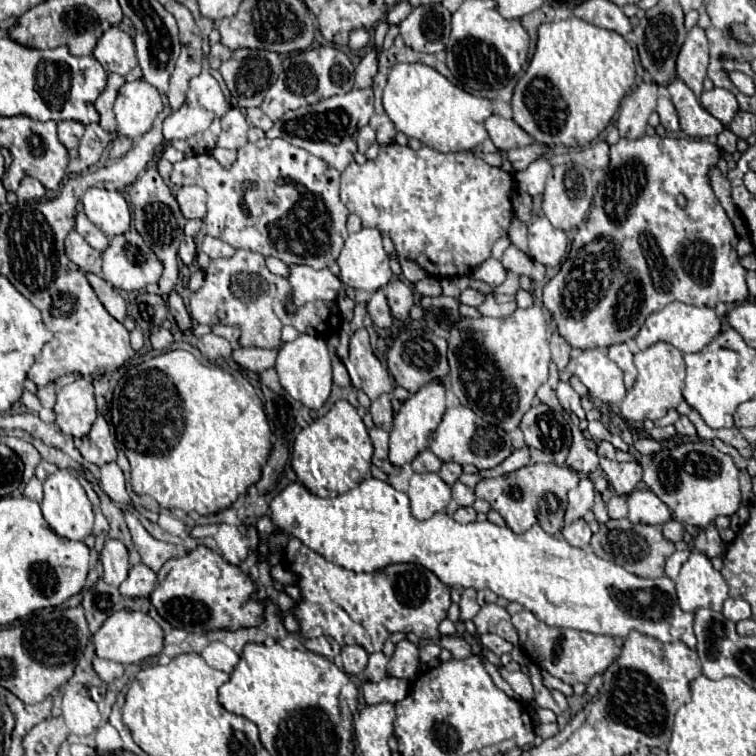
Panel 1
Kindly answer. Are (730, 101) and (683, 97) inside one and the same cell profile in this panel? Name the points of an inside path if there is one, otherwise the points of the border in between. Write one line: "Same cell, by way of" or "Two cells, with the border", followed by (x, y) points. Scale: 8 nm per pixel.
Two cells, with the border (698, 98), (703, 108), (710, 111), (726, 127)

